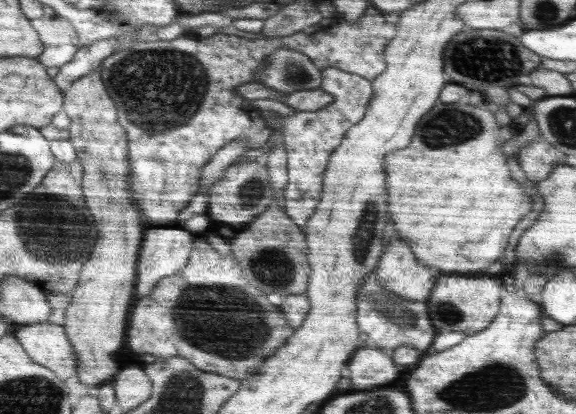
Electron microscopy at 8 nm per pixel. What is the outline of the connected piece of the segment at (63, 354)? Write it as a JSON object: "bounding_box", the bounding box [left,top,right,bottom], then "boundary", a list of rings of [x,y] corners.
{"bounding_box":[17,322,79,379],"boundary":[[[51,322],[18,325],[17,337],[27,352],[39,364],[53,369],[59,379],[78,375],[79,358],[71,348],[70,338],[63,325]]]}

